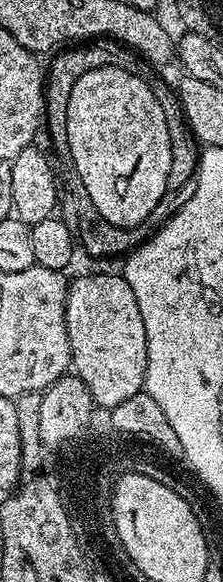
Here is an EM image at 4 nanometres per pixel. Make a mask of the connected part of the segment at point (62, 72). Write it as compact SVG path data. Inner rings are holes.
M96 39L88 46L70 47L65 51L57 52L51 58L51 60L53 59L52 66L47 66L46 69L45 98L47 103L44 118L50 139L53 141L52 153L55 156L60 156L64 163L71 162L70 143L66 139L66 107L68 104L65 101L70 97L70 91L76 80L82 75L86 75L86 71L94 71L98 67L116 64L120 57L124 57L124 61L132 61L132 65L136 65L136 69L144 69L144 80L151 84L154 99L158 99L158 103L162 107L162 115L166 115L166 127L170 131L170 151L172 152L170 175L168 176L169 190L175 191L175 189L182 188L184 184L187 186L196 176L196 167L200 164L202 149L196 140L196 136L192 134L188 120L184 118L177 90L173 86L171 89L162 78L156 77L157 70L149 62L143 60L135 49L130 49L119 41L112 40L109 45L104 45L99 39Z

